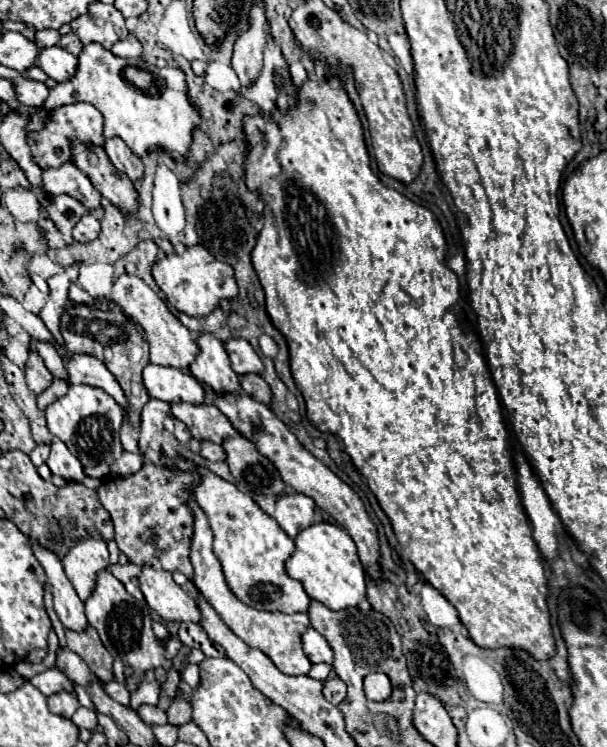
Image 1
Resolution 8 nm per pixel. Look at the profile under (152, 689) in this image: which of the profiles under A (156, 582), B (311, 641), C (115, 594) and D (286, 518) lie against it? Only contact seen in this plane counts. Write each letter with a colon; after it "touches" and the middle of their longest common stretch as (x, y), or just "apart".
A: apart
B: apart
C: touches (142, 679)
D: apart

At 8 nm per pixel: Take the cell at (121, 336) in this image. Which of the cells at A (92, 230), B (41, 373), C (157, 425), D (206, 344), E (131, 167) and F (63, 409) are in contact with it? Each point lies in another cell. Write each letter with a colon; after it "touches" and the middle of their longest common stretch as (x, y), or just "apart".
A: apart
B: apart
C: touches (140, 425)
D: apart
E: apart
F: touches (120, 429)

